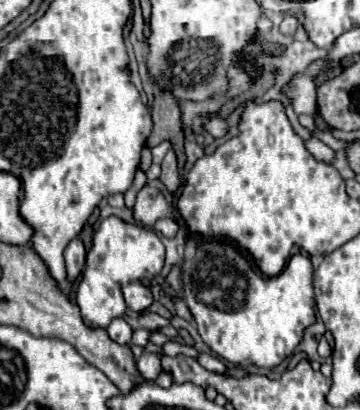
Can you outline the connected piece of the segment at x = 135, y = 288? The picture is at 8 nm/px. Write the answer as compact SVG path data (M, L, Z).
M130 283L130 285L122 287L122 291L124 291L124 299L128 303L128 309L132 309L136 313L144 313L154 303L154 297L152 297L150 289L144 287L144 285Z

